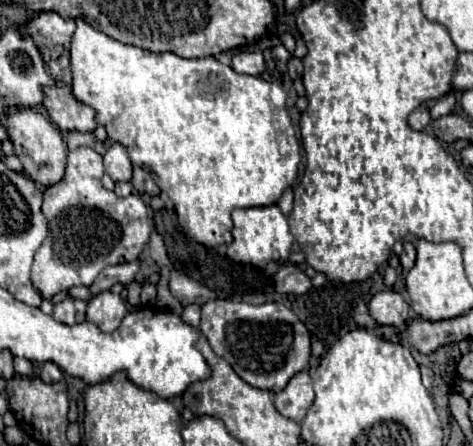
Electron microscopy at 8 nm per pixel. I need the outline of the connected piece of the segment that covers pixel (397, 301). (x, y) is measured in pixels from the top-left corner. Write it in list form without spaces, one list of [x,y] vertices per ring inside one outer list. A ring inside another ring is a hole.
[[[392,290],[378,292],[368,302],[370,316],[382,326],[396,326],[398,328],[398,326],[406,324],[408,308],[410,306],[404,302],[404,298]]]

